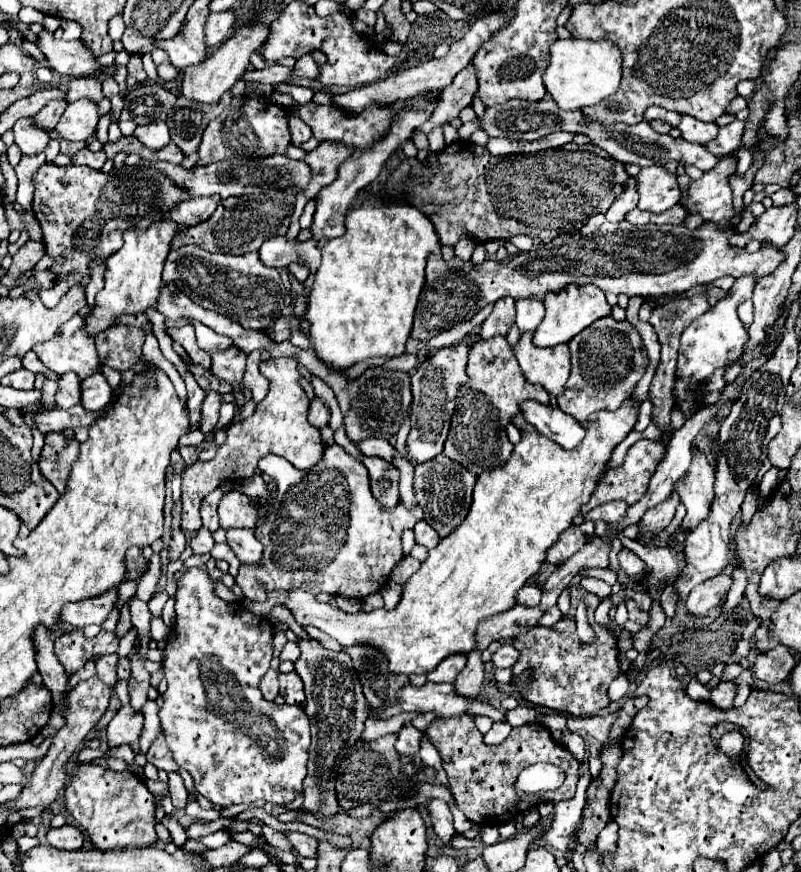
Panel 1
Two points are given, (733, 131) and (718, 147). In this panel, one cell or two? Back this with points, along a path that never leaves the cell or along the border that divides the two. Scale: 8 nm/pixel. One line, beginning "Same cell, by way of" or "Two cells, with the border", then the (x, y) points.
Same cell, by way of (721, 151)

